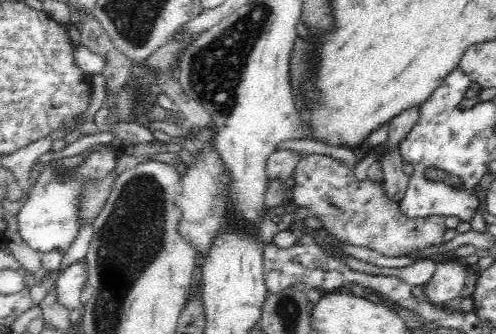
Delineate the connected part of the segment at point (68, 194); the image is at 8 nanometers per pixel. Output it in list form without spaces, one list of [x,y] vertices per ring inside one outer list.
[[[104,145],[104,148],[90,152],[75,167],[62,168],[51,164],[53,160],[43,163],[43,170],[31,185],[29,193],[24,195],[21,209],[16,213],[19,233],[27,245],[42,254],[47,252],[65,254],[81,227],[80,199],[86,183],[104,178],[109,172],[113,172],[123,154],[123,151],[115,151],[112,147]]]

